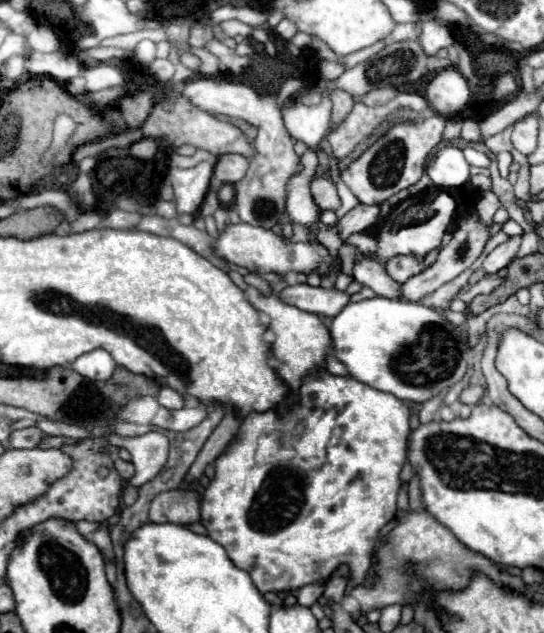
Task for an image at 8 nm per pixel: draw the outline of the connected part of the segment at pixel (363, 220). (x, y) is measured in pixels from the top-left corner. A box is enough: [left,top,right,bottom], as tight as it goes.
[338,204,382,240]

